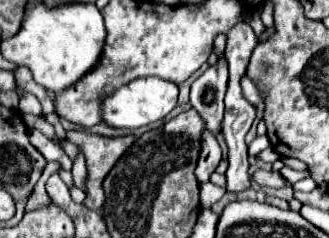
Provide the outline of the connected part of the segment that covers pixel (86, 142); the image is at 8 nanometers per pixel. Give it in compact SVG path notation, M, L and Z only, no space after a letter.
M71 130L67 132L67 140L77 144L87 160L87 192L85 192L85 206L91 210L101 210L103 206L103 178L113 168L113 164L123 156L123 152L133 144L133 136L121 138L105 138L87 132Z

